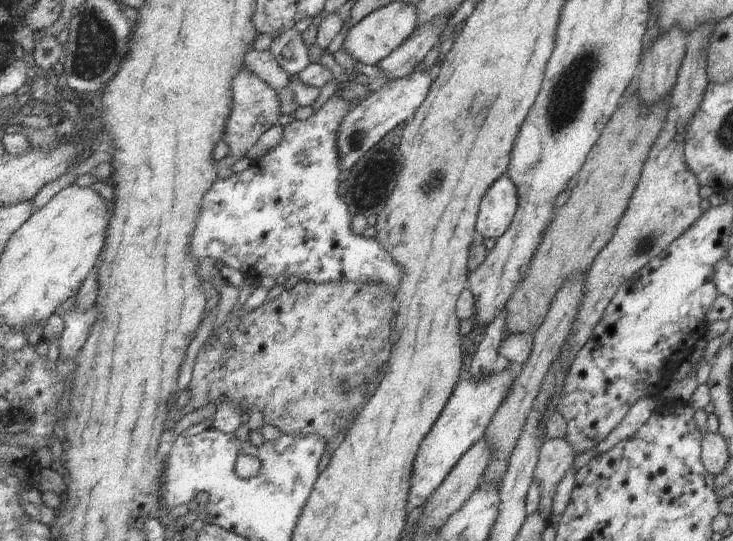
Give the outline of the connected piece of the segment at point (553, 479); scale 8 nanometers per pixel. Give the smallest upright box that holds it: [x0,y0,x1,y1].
[535,439,575,519]

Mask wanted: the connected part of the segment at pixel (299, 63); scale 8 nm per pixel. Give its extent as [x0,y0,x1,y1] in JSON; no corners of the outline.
[270,27,312,75]

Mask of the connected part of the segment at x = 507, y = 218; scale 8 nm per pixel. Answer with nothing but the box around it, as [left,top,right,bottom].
[479,174,520,240]

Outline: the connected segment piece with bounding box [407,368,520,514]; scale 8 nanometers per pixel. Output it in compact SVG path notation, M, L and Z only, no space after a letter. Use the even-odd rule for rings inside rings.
M510 368L496 372L488 380L477 381L468 374L462 378L456 387L444 414L438 419L435 427L424 439L419 455L416 457L411 482L411 493L407 506L408 512L414 514L424 507L432 495L446 482L446 479L460 461L487 435L488 427L495 419L500 406L508 398L508 393L517 376Z

